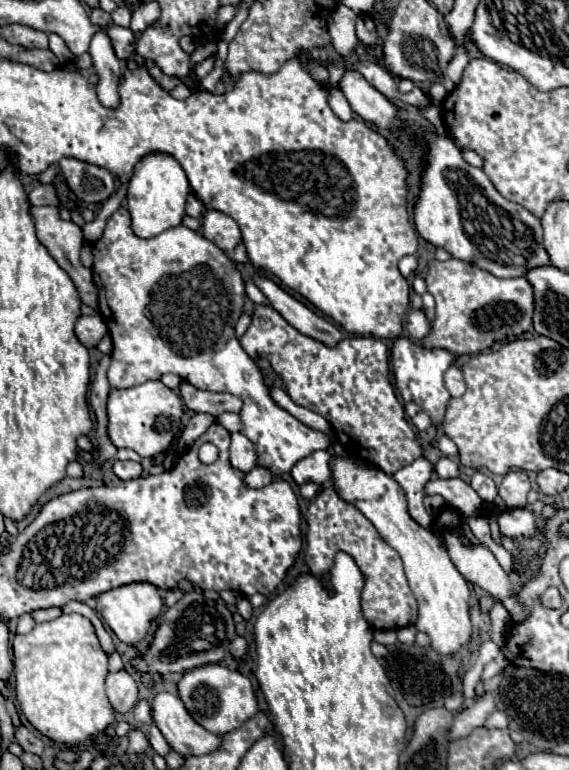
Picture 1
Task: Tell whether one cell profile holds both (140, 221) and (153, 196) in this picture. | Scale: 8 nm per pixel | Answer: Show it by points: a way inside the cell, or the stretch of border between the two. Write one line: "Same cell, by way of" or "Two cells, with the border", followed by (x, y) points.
Same cell, by way of (139, 221)

